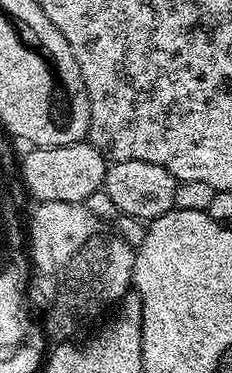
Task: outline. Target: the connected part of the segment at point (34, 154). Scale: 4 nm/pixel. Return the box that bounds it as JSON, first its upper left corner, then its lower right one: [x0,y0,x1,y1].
[19,141,106,205]

